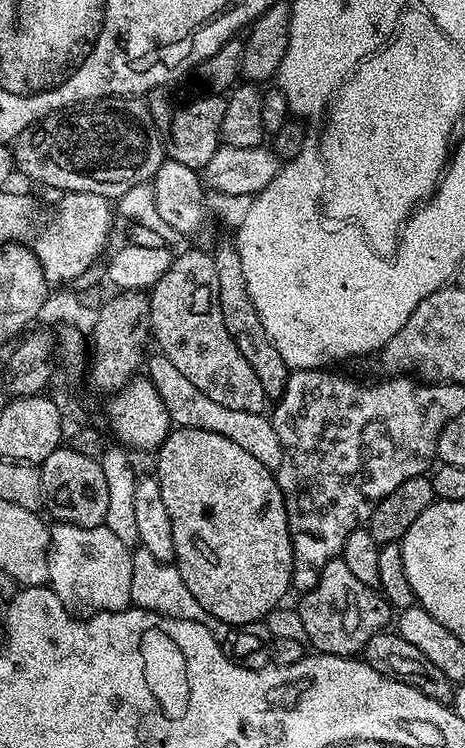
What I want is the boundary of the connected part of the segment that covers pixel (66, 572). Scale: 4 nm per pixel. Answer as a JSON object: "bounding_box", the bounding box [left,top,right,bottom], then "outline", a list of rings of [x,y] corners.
{"bounding_box":[48,522,132,613],"outline":[[[56,522],[50,528],[48,584],[64,607],[81,608],[81,613],[121,612],[132,604],[130,574],[132,552],[118,534],[103,526],[83,528],[77,524]]]}

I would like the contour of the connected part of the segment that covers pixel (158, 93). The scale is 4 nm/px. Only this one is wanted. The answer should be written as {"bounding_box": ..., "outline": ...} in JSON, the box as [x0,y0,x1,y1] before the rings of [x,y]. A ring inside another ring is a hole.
{"bounding_box":[146,87,226,170],"outline":[[[167,87],[154,88],[146,96],[148,109],[160,131],[160,139],[164,141],[167,159],[202,170],[222,146],[220,131],[222,114],[226,114],[225,97],[220,94],[203,94],[189,104],[175,104],[168,97],[168,91]]]}

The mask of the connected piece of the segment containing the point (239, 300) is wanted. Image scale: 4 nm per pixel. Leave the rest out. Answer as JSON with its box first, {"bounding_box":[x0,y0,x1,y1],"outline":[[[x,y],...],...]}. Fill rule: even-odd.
{"bounding_box":[212,239,289,401],"outline":[[[231,239],[224,240],[217,246],[212,256],[214,266],[218,270],[218,302],[222,306],[222,322],[226,322],[226,330],[230,330],[230,338],[242,350],[242,358],[250,362],[250,367],[262,382],[262,390],[269,401],[279,400],[282,390],[286,390],[289,369],[282,362],[282,354],[278,354],[274,342],[266,338],[266,330],[262,330],[262,318],[258,318],[258,310],[254,310],[254,302],[250,302],[250,294],[246,290],[246,277],[242,275],[242,258],[238,258],[238,250]]]}

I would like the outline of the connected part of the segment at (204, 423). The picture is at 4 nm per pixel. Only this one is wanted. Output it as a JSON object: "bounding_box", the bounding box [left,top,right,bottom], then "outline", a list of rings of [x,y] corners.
{"bounding_box":[146,354,282,470],"outline":[[[162,354],[155,355],[147,357],[148,372],[146,372],[146,376],[158,390],[168,411],[168,416],[172,419],[175,427],[214,430],[214,434],[222,434],[222,438],[230,438],[230,442],[238,442],[238,446],[242,446],[242,450],[254,454],[254,458],[258,458],[258,462],[262,462],[262,466],[275,470],[280,465],[282,442],[267,415],[246,410],[230,410],[230,406],[221,406],[219,402],[213,402],[211,398],[206,398],[206,394],[202,394],[202,390],[198,390],[198,386],[194,386],[194,382],[190,382],[190,378],[185,378],[178,371],[178,366],[174,366],[174,362],[170,362],[170,358],[166,358]]]}

